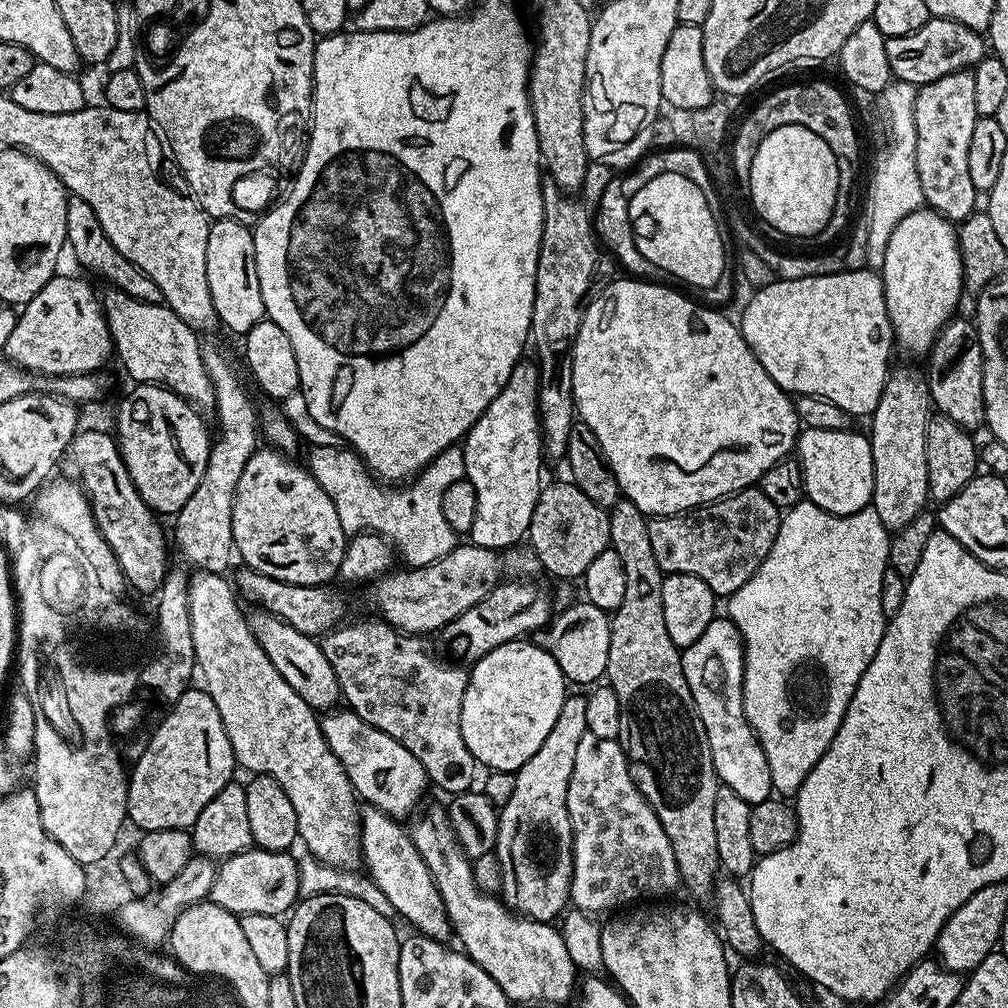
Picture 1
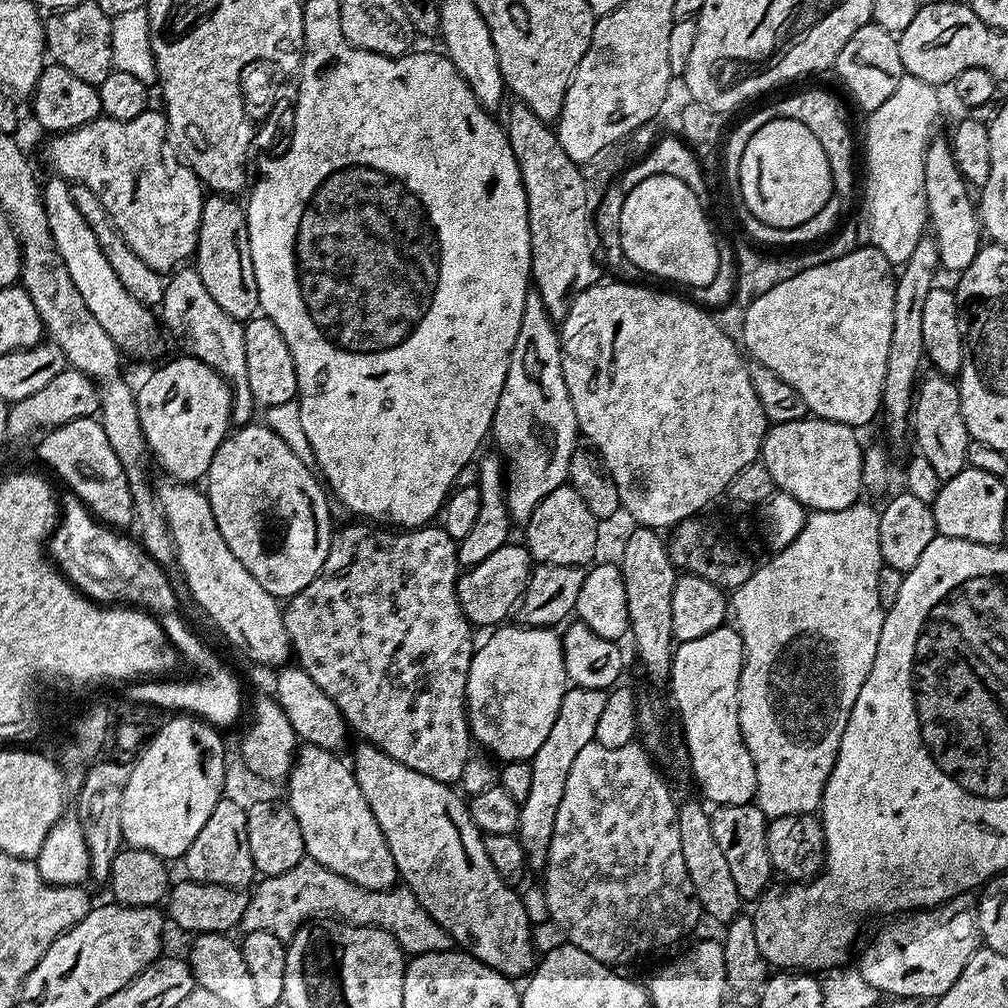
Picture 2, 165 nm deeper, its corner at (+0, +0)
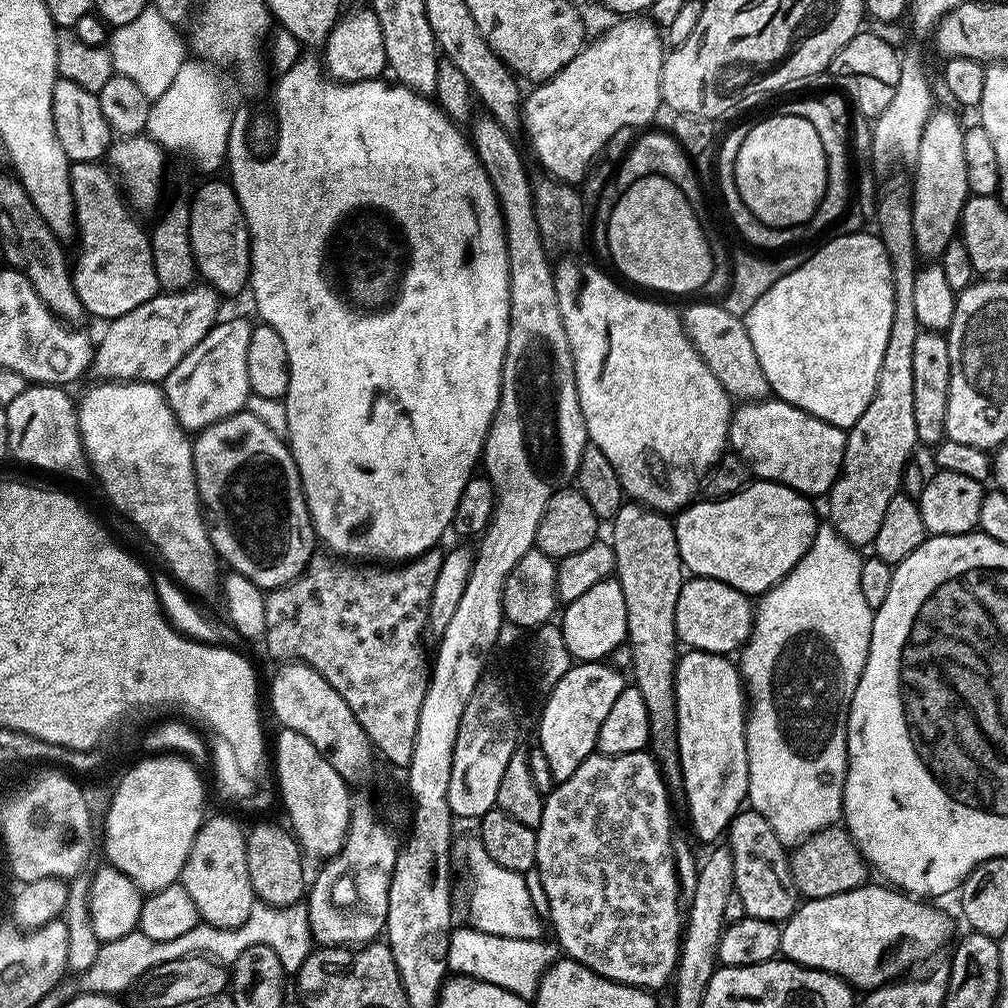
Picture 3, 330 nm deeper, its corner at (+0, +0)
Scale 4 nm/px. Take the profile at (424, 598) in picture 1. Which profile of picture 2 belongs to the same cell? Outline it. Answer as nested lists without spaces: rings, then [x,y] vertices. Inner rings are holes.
[[[509,542],[503,544],[494,554],[482,558],[473,568],[461,571],[456,581],[456,597],[460,608],[469,624],[492,624],[500,626],[505,623],[508,615],[513,615],[514,609],[524,597],[528,579],[532,577],[534,561],[523,543]]]

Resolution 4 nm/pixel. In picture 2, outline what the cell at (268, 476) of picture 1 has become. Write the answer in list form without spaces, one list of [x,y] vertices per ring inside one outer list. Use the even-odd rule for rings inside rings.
[[[260,422],[229,431],[210,462],[207,484],[210,510],[214,510],[214,522],[222,538],[226,538],[230,554],[234,554],[234,558],[238,558],[238,562],[242,562],[242,566],[246,566],[246,570],[258,578],[258,586],[262,586],[262,590],[277,598],[287,598],[314,582],[322,570],[322,562],[326,562],[334,535],[332,512],[328,509],[330,496],[317,473],[305,466],[295,456],[294,450],[290,450],[290,446],[278,438],[278,434]]]

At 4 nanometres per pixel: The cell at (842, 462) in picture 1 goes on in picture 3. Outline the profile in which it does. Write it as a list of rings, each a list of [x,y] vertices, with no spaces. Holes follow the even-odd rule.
[[[779,398],[741,403],[728,427],[731,451],[747,462],[753,477],[784,484],[809,498],[823,497],[838,478],[845,435],[845,429],[822,422]]]

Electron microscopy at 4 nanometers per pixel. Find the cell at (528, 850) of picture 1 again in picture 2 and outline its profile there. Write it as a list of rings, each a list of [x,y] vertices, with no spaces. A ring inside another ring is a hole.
[[[575,686],[569,687],[568,693],[562,698],[562,706],[558,710],[558,718],[554,718],[554,727],[550,729],[550,735],[546,742],[538,746],[536,753],[530,761],[532,773],[530,774],[530,795],[526,802],[520,805],[520,827],[518,835],[522,846],[528,855],[528,867],[532,870],[543,869],[548,860],[550,850],[550,838],[554,834],[554,818],[558,818],[558,806],[562,803],[562,794],[566,791],[566,778],[570,774],[570,766],[574,766],[574,758],[582,751],[582,746],[593,743],[596,738],[596,727],[602,709],[606,707],[608,692],[602,689],[584,689]]]

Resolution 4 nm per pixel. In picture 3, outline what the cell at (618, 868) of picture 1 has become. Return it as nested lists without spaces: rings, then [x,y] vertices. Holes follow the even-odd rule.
[[[651,751],[635,752],[634,754],[618,754],[617,756],[605,756],[593,754],[570,774],[570,778],[559,781],[552,791],[544,798],[542,810],[542,822],[535,828],[538,838],[538,854],[536,855],[535,872],[542,878],[542,890],[546,890],[546,902],[548,903],[547,919],[550,928],[556,931],[555,943],[561,949],[564,948],[571,959],[585,964],[590,970],[594,970],[599,976],[607,980],[616,980],[620,984],[630,984],[645,990],[657,990],[664,983],[673,979],[676,971],[676,962],[680,957],[680,941],[682,939],[682,893],[680,880],[676,877],[676,859],[672,853],[672,806],[668,802],[670,789],[664,783],[664,775],[660,773],[660,766]]]

